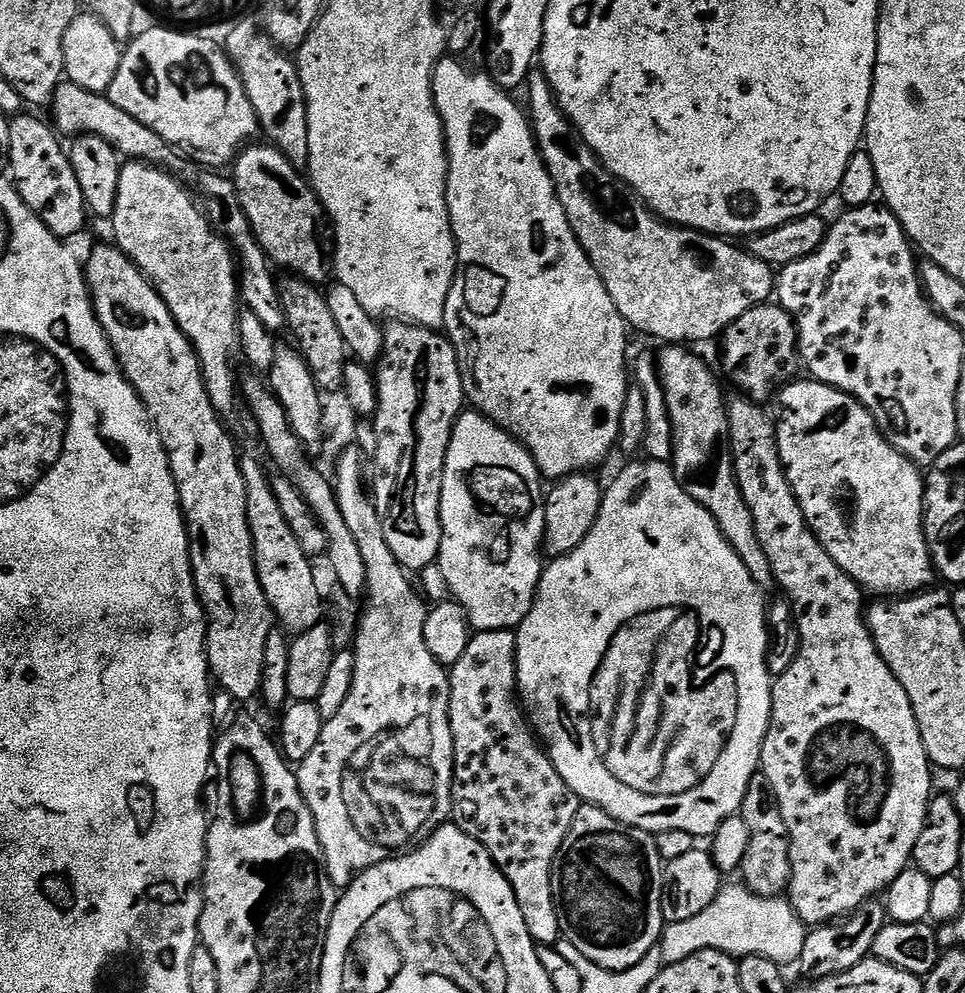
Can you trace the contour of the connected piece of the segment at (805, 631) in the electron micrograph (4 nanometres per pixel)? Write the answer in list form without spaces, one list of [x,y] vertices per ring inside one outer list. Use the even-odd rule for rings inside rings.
[[[747,398],[729,399],[728,405],[728,434],[727,443],[732,444],[730,459],[736,467],[736,481],[740,487],[742,498],[746,506],[750,506],[750,514],[754,518],[754,530],[758,530],[758,542],[762,544],[762,550],[766,552],[766,559],[770,562],[770,570],[774,572],[774,578],[779,591],[786,597],[792,606],[792,613],[796,615],[796,625],[800,635],[800,649],[790,662],[790,670],[786,674],[775,677],[772,685],[772,717],[766,730],[766,738],[762,742],[760,751],[759,771],[766,777],[772,787],[772,793],[776,799],[778,810],[782,814],[782,822],[786,822],[788,831],[788,845],[790,846],[790,882],[786,893],[787,899],[792,901],[792,908],[798,914],[798,918],[806,926],[819,926],[830,924],[842,916],[849,916],[856,908],[861,908],[873,898],[887,892],[888,887],[902,874],[905,868],[913,863],[912,855],[914,846],[918,846],[918,838],[924,829],[924,823],[928,817],[928,804],[934,795],[932,789],[933,765],[928,762],[926,746],[922,746],[922,734],[918,730],[918,722],[914,718],[914,706],[910,706],[910,698],[906,698],[906,690],[902,690],[902,682],[894,678],[890,666],[878,654],[874,638],[868,629],[866,619],[866,599],[856,581],[851,580],[845,572],[826,554],[826,550],[818,542],[818,538],[812,533],[812,527],[806,522],[802,514],[802,506],[798,506],[798,498],[794,498],[794,490],[784,473],[784,467],[780,461],[780,451],[776,445],[776,426],[771,415],[763,412],[759,403]]]

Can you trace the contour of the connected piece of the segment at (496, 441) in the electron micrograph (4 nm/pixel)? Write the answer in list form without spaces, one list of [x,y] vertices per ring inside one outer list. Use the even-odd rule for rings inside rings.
[[[475,410],[461,412],[452,431],[452,441],[448,447],[446,466],[442,474],[442,494],[440,495],[442,542],[440,543],[438,569],[440,568],[440,576],[444,579],[445,586],[452,591],[451,599],[464,607],[469,625],[476,632],[502,630],[503,628],[515,630],[520,627],[521,622],[526,618],[526,614],[530,614],[532,604],[536,600],[536,587],[540,585],[542,571],[540,556],[542,557],[542,545],[544,542],[544,502],[546,496],[542,488],[540,492],[540,483],[542,483],[540,468],[534,462],[531,454],[526,451],[524,445],[518,443],[510,433],[503,432],[493,420],[486,418],[480,412]]]

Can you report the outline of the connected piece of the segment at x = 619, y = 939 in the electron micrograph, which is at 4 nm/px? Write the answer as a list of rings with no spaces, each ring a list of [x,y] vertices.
[[[584,804],[578,810],[578,814],[574,818],[574,826],[570,826],[570,834],[566,834],[566,842],[562,842],[562,850],[558,850],[558,854],[556,855],[556,861],[554,862],[554,866],[552,867],[552,885],[554,886],[554,906],[558,910],[558,922],[560,923],[560,935],[563,939],[570,941],[570,943],[574,944],[575,949],[580,950],[582,954],[586,956],[587,959],[592,963],[596,963],[598,966],[605,968],[608,971],[626,971],[630,970],[631,967],[634,967],[646,956],[646,954],[650,953],[652,947],[659,945],[660,936],[664,933],[664,919],[662,918],[662,878],[664,877],[664,865],[666,861],[660,857],[658,854],[658,846],[656,845],[656,838],[653,833],[647,832],[646,830],[638,830],[637,828],[631,828],[630,826],[626,826],[622,822],[618,822],[614,818],[610,818],[610,814],[606,814],[601,810],[601,808],[596,808],[593,804]]]

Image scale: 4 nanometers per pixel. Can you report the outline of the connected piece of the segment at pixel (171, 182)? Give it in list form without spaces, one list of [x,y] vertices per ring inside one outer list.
[[[128,162],[121,167],[120,177],[118,178],[117,204],[114,206],[113,214],[110,219],[112,232],[116,235],[114,244],[115,247],[119,248],[120,251],[148,277],[148,281],[152,283],[157,294],[166,302],[166,306],[170,310],[174,322],[180,327],[185,338],[191,342],[192,349],[195,350],[196,357],[200,360],[200,370],[204,374],[204,385],[206,386],[208,397],[214,406],[217,416],[221,418],[236,416],[239,414],[240,408],[242,412],[242,392],[238,387],[238,380],[236,384],[236,364],[232,361],[232,351],[235,353],[240,347],[240,339],[238,338],[238,330],[236,329],[236,318],[238,315],[238,260],[228,241],[208,223],[208,218],[204,215],[201,205],[194,199],[193,193],[191,196],[191,194],[176,180],[179,179],[177,179],[173,173],[162,168],[157,168],[154,164]]]

